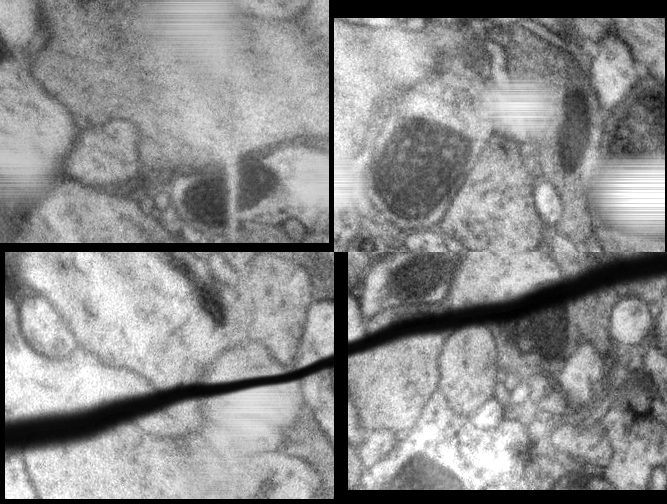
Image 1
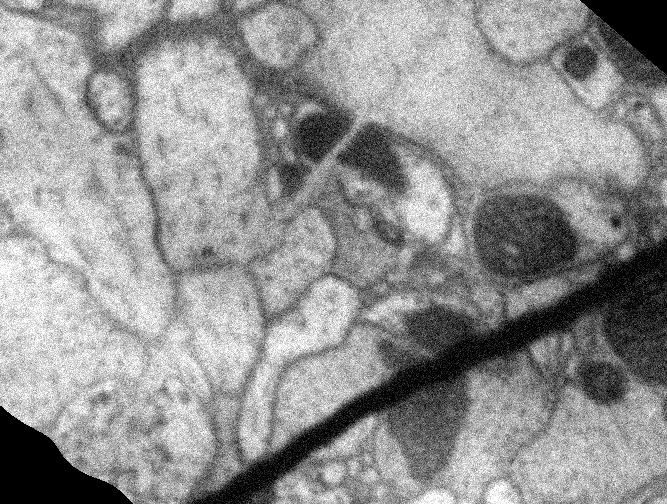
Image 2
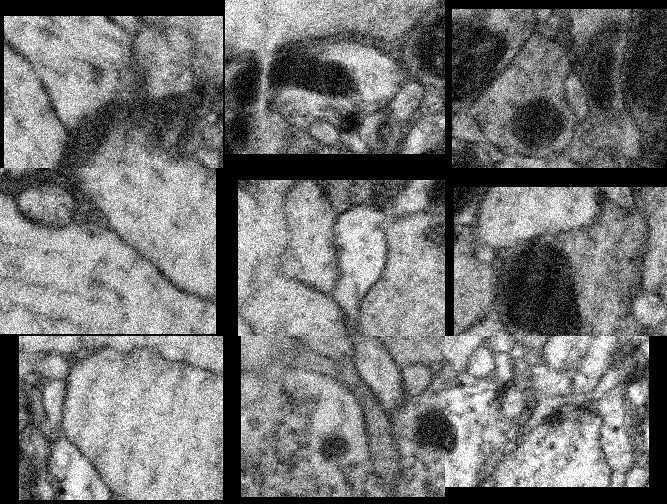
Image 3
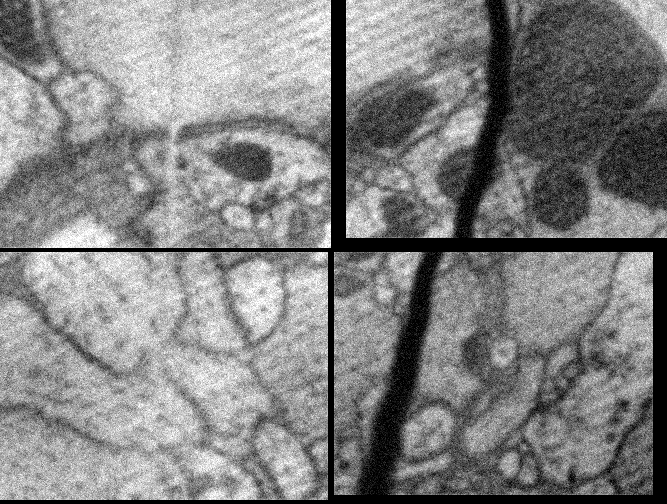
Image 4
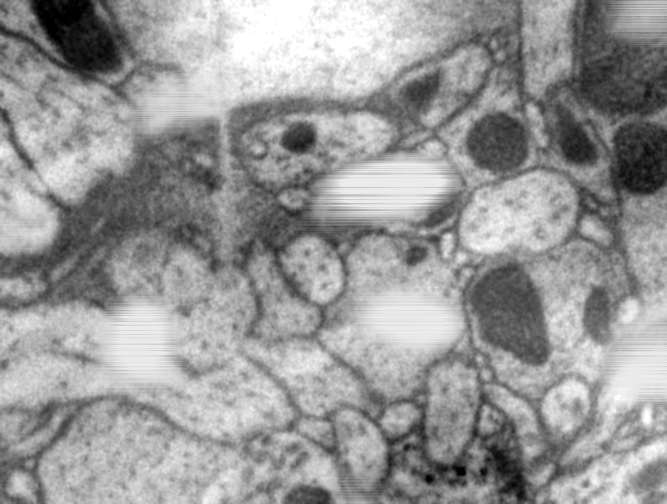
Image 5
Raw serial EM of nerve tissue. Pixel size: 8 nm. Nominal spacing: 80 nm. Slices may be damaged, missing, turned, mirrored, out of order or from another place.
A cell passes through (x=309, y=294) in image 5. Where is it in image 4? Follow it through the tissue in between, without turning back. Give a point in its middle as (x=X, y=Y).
(x=259, y=298)

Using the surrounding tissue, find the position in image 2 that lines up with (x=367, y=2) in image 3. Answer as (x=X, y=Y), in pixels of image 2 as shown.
(x=473, y=150)

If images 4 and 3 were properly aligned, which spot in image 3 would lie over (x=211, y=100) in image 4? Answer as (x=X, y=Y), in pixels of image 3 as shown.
(x=302, y=21)

